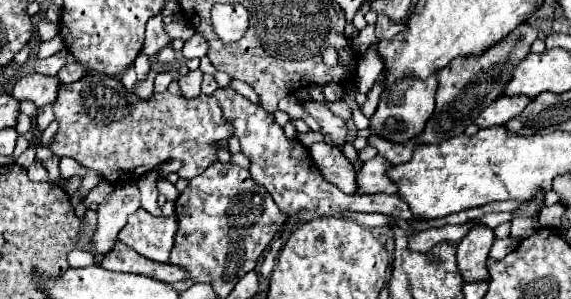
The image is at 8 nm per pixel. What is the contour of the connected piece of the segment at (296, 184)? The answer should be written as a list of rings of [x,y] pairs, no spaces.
[[[219,87],[213,93],[213,97],[219,101],[223,117],[233,125],[233,135],[241,143],[241,153],[251,161],[249,165],[251,179],[271,193],[271,197],[287,217],[293,217],[299,211],[315,211],[321,215],[359,211],[359,213],[393,215],[405,221],[415,219],[411,217],[407,203],[403,203],[403,199],[399,199],[397,195],[359,195],[359,193],[347,195],[333,183],[327,183],[319,173],[319,169],[315,167],[309,151],[297,139],[289,139],[283,127],[275,123],[271,113],[251,103],[247,97],[239,95],[231,87]]]

